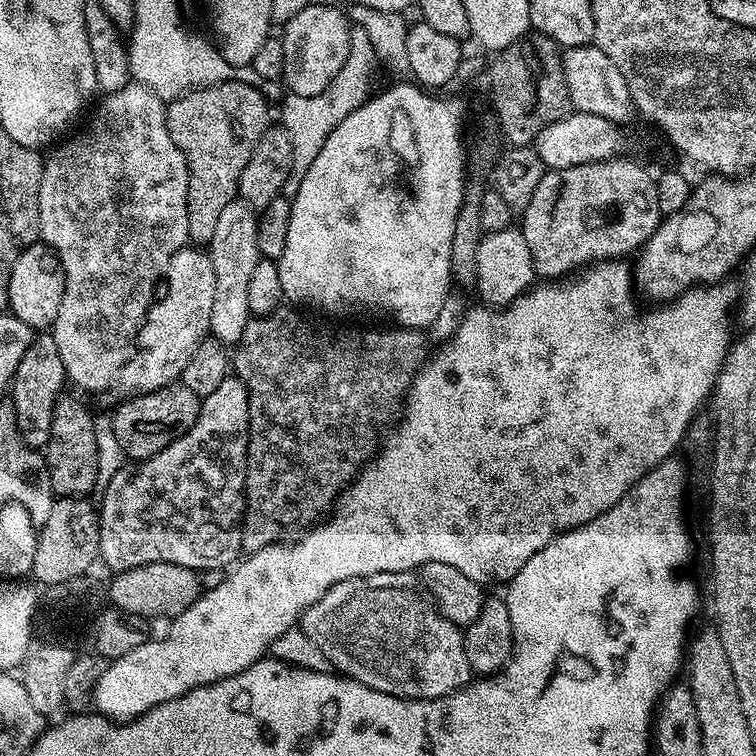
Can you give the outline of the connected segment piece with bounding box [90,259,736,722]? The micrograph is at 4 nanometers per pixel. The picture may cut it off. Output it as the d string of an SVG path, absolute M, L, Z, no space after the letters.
M623 259L602 260L567 278L537 283L523 292L514 303L499 310L492 306L469 307L460 320L460 325L456 327L456 333L443 341L437 347L440 348L437 352L435 349L429 355L414 382L408 387L408 395L403 401L402 415L399 417L400 425L398 420L395 427L383 437L376 455L340 493L330 515L296 538L301 540L271 544L257 552L247 553L227 573L229 576L225 575L217 584L201 591L200 597L192 605L174 617L169 623L172 625L169 626L168 633L161 640L145 639L144 644L130 650L130 654L122 654L122 658L111 661L98 678L90 697L91 703L96 703L95 711L113 722L135 720L162 702L170 702L204 684L213 684L238 675L261 659L267 653L264 651L267 648L269 651L276 639L286 634L286 630L297 627L300 615L314 606L314 602L318 602L318 598L322 598L322 594L326 594L326 590L338 582L383 572L412 572L426 562L446 562L446 566L462 570L466 578L478 585L503 585L512 580L514 574L518 574L518 570L522 570L522 566L526 566L526 562L530 562L530 558L534 558L534 554L538 554L538 550L542 550L542 546L546 546L554 537L570 532L598 518L598 514L610 510L610 506L618 503L646 473L657 468L663 460L669 459L680 443L685 443L693 419L701 411L699 408L709 403L726 354L734 343L732 320L728 315L732 312L736 292L728 282L697 286L671 302L649 307L652 308L649 312L636 312L634 272L629 265L627 268L624 264L627 263Z

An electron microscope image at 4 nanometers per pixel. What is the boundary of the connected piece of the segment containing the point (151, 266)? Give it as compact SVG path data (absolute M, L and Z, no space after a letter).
M129 82L126 87L117 92L107 93L103 99L104 101L97 106L92 121L73 140L65 139L63 143L56 146L61 146L61 148L53 147L51 149L53 152L44 160L44 173L38 190L40 234L43 243L50 245L58 254L64 271L62 302L58 306L58 318L54 318L50 334L58 345L58 355L62 357L62 366L66 370L68 380L76 383L80 388L85 388L88 392L104 392L107 388L109 391L115 385L116 375L120 373L124 363L132 357L136 347L136 335L140 333L140 328L148 316L148 310L154 303L158 285L168 271L170 258L179 248L185 247L189 243L188 227L186 226L188 163L182 150L178 150L178 146L174 146L174 138L170 138L165 101L159 100L153 92L146 90L146 86L135 82Z

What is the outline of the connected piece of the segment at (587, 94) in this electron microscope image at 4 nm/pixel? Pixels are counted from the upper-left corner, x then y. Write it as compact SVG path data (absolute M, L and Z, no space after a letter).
M595 43L563 49L562 66L566 74L568 102L575 111L598 114L598 118L617 126L624 126L634 116L632 95L626 86L626 78L622 78L622 70L618 70Z

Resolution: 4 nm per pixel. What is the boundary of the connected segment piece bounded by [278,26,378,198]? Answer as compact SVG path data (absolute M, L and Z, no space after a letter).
M356 26L353 27L350 38L350 54L342 65L342 70L338 70L334 82L330 82L330 86L326 86L322 94L285 95L284 109L278 112L278 116L279 119L280 116L284 119L281 120L282 126L290 134L290 146L294 146L294 162L290 170L290 178L286 178L284 183L283 195L291 198L298 194L298 186L302 186L302 178L306 178L306 170L310 170L314 158L318 158L322 146L326 146L326 138L334 134L338 122L354 114L354 110L358 110L358 106L365 104L368 97L373 95L372 83L376 80L376 68L378 69L378 61L374 54L374 45L370 42L370 34L366 34L364 28Z

